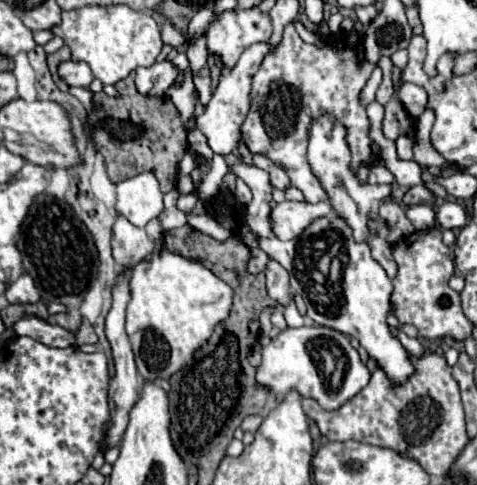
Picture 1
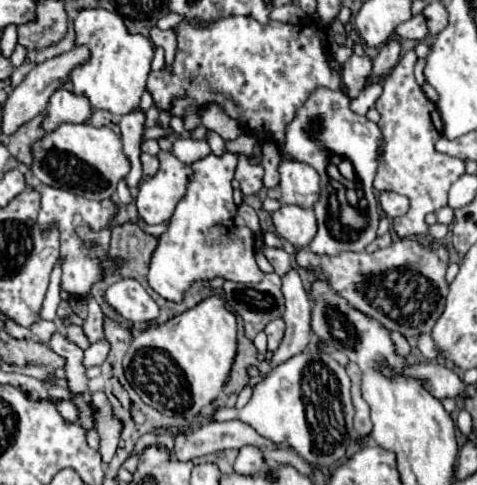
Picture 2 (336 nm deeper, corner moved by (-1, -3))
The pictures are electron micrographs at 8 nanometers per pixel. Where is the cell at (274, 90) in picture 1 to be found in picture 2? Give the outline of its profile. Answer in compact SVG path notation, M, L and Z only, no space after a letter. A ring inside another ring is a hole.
M285 159L279 165L281 203L313 207L319 201L319 173L301 161Z

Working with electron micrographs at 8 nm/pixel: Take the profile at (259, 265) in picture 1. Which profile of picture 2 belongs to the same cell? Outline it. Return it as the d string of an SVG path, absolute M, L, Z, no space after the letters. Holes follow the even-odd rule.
M211 153L191 165L193 177L187 195L171 215L167 231L159 235L147 273L149 287L163 299L181 303L185 291L197 281L221 277L237 283L259 283L265 277L255 263L255 237L251 229L239 229L233 221L237 213L231 187L235 167L237 157L233 153L225 153L223 157Z

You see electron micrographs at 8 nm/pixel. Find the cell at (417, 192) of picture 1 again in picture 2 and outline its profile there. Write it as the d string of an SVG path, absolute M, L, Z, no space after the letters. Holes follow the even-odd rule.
M381 193L379 205L381 205L385 217L389 217L389 219L395 219L395 217L405 215L407 213L407 207L409 207L407 197L397 195L397 193Z

